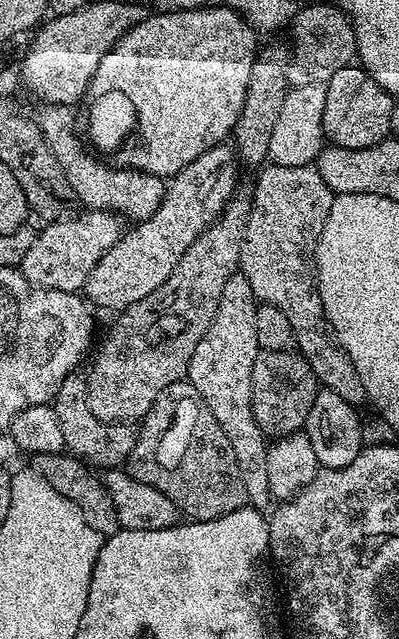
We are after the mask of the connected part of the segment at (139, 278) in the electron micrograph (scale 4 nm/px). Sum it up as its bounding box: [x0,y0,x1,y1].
[83,146,239,310]

